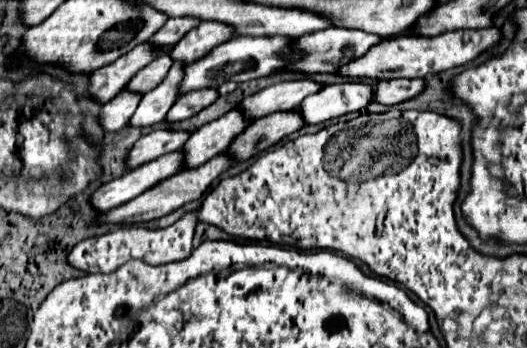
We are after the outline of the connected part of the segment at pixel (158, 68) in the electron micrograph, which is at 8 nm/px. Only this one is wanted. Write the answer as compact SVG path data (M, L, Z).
M166 54L164 56L158 56L156 60L152 60L148 66L144 66L142 70L138 70L134 74L134 78L126 84L126 90L144 94L144 92L156 88L166 78L170 66L172 66L172 60Z

